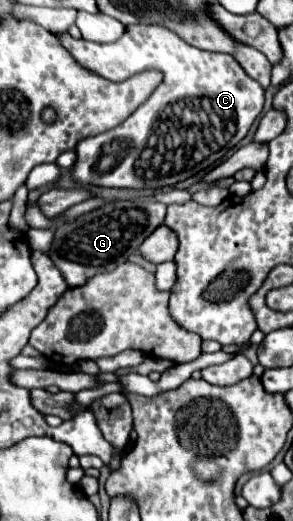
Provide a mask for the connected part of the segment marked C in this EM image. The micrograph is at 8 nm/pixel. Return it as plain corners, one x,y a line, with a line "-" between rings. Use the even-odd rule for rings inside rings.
135,24
125,28
123,36
113,42
113,44
97,44
97,42
87,42
87,40
75,40
69,36
69,32
61,32
57,34
59,42
63,48
67,48
71,52
71,56
75,58
75,62
79,62
79,66
95,72
101,78
121,78
127,80
137,72
143,70
161,70
163,72
163,82
159,84
159,88
151,94
151,98
137,108
125,122
121,122
119,126
97,134
93,138
85,138
77,144
77,162
73,166
73,178
83,184
83,186
105,186
105,188
165,188
165,186
175,186
181,180
191,178
193,174
211,168
213,164
217,164
219,160
223,160
249,132
251,124
255,122
255,118
261,114
263,104
265,104
265,96
263,96
263,88
259,82
253,82
243,68
237,64
235,58
227,56
227,54
217,54
217,52
205,52
199,50
195,46
189,46
187,42
183,42
179,36
175,36
171,30
155,24
155,26
145,26
145,24
-
165,110
169,110
169,146
165,148
165,154
159,156
159,170
153,170
153,178
141,178
135,174
135,160
139,160
141,150
147,146
149,136
153,134
153,124
157,120
157,116
161,116
-
109,144
127,144
121,146
123,154
115,154
115,162
111,164
111,168
101,170
99,168
99,160
103,158
103,154
107,150
111,150

